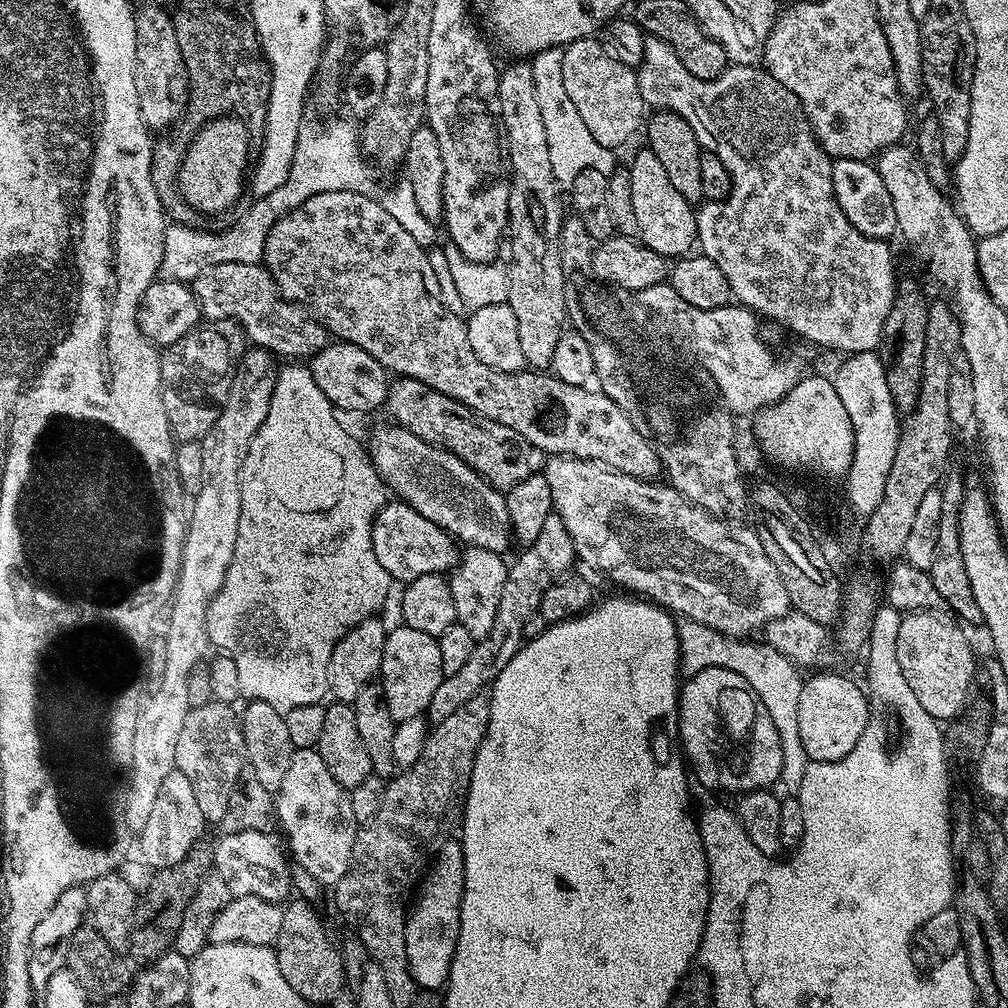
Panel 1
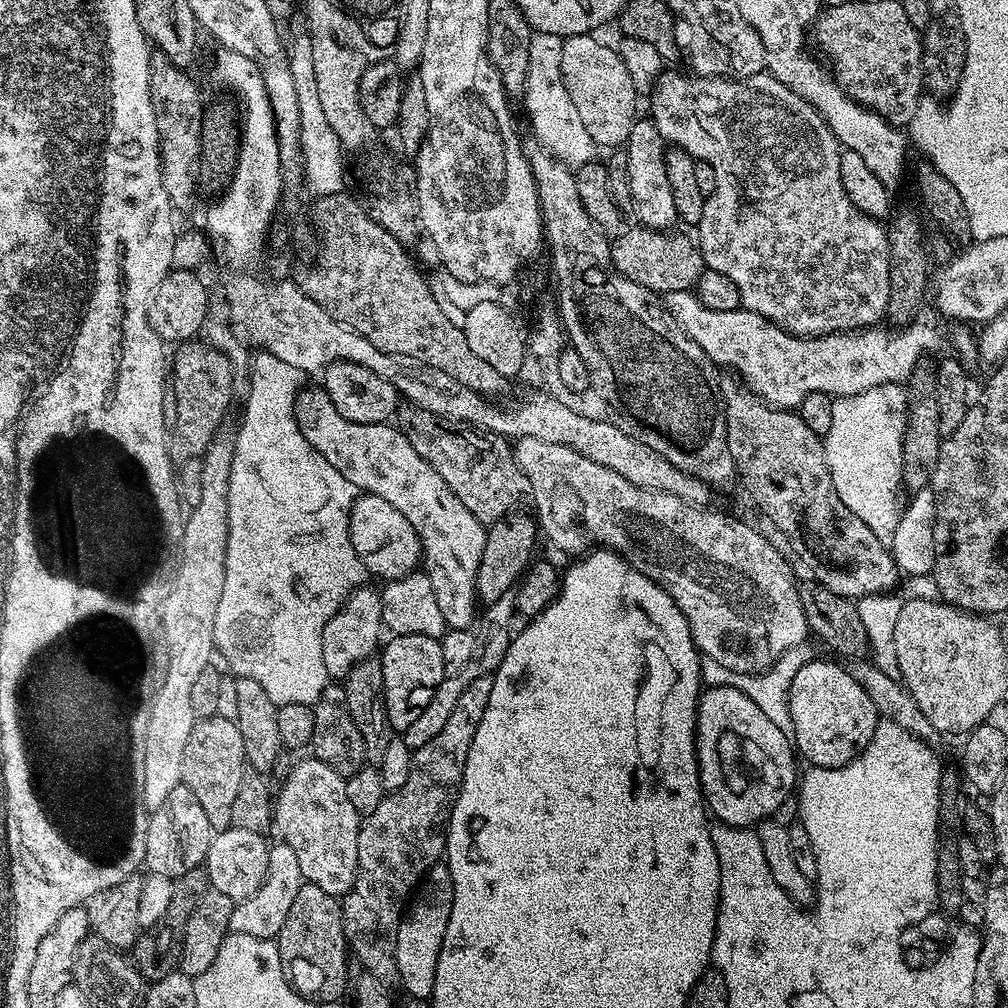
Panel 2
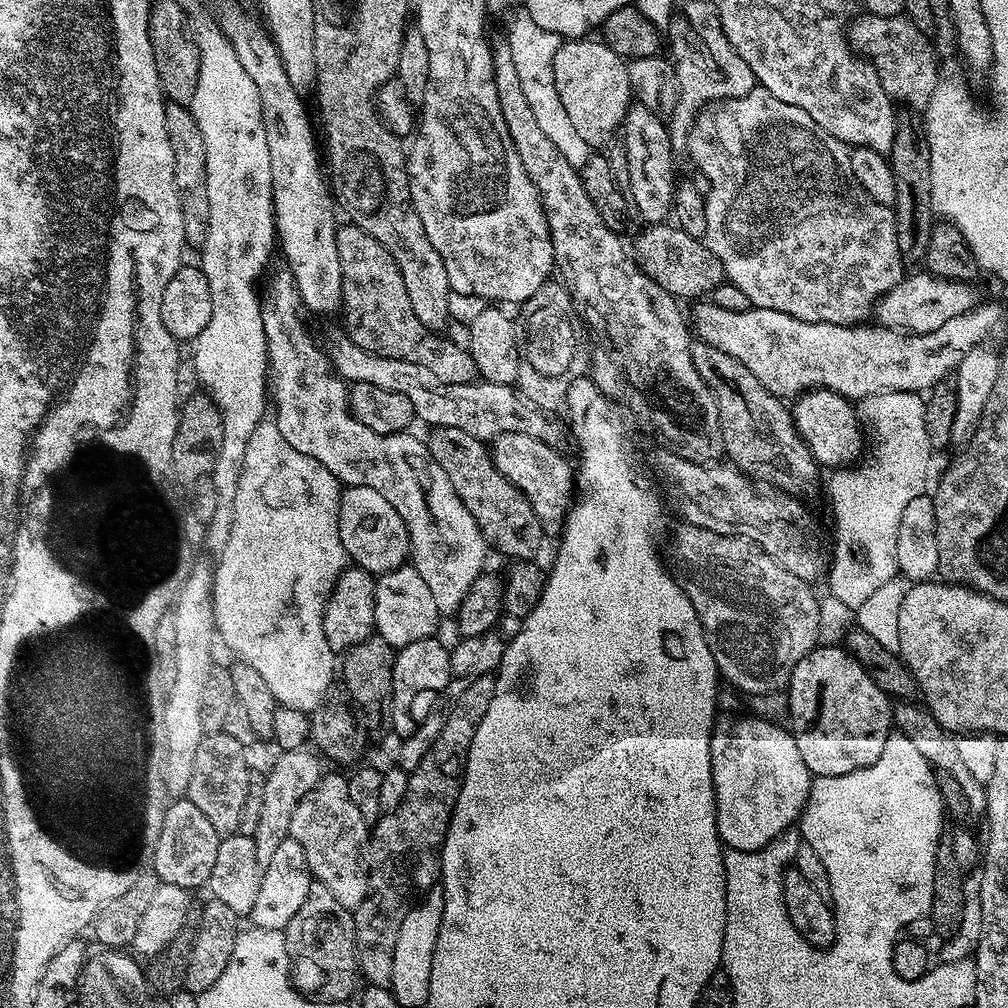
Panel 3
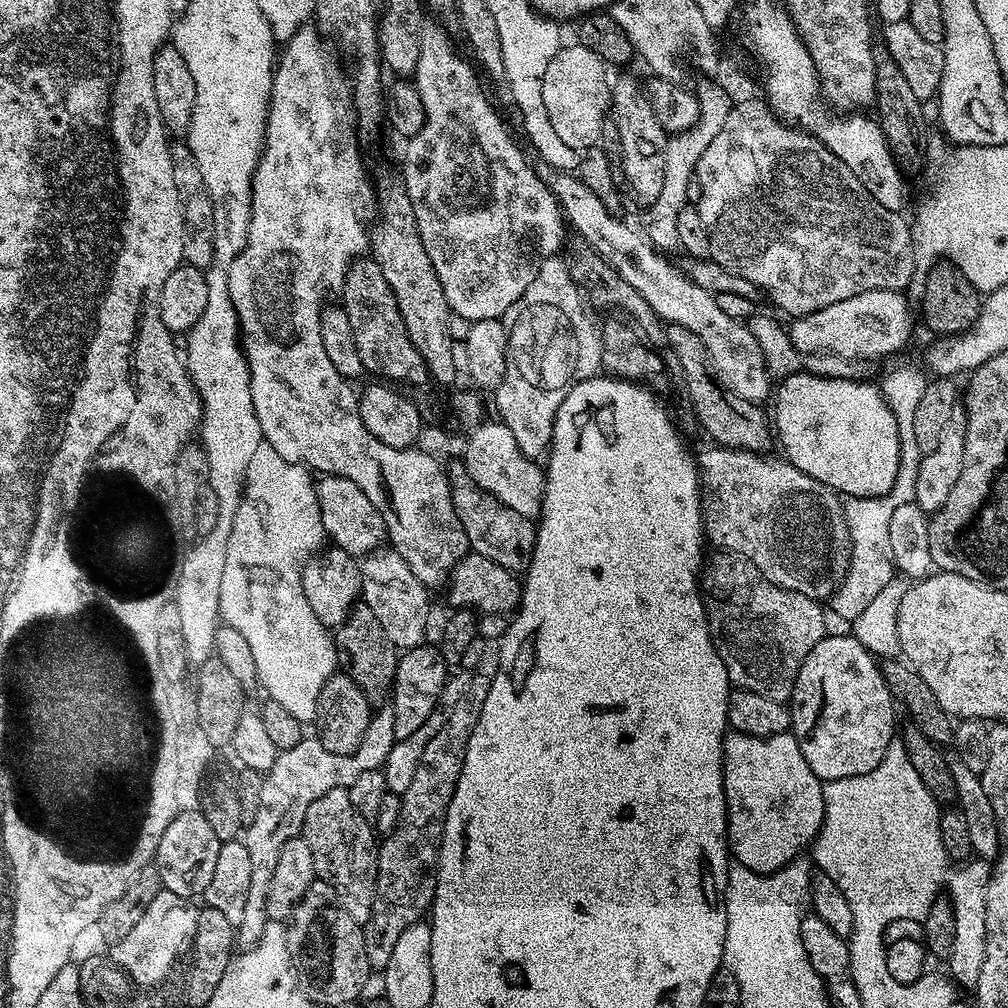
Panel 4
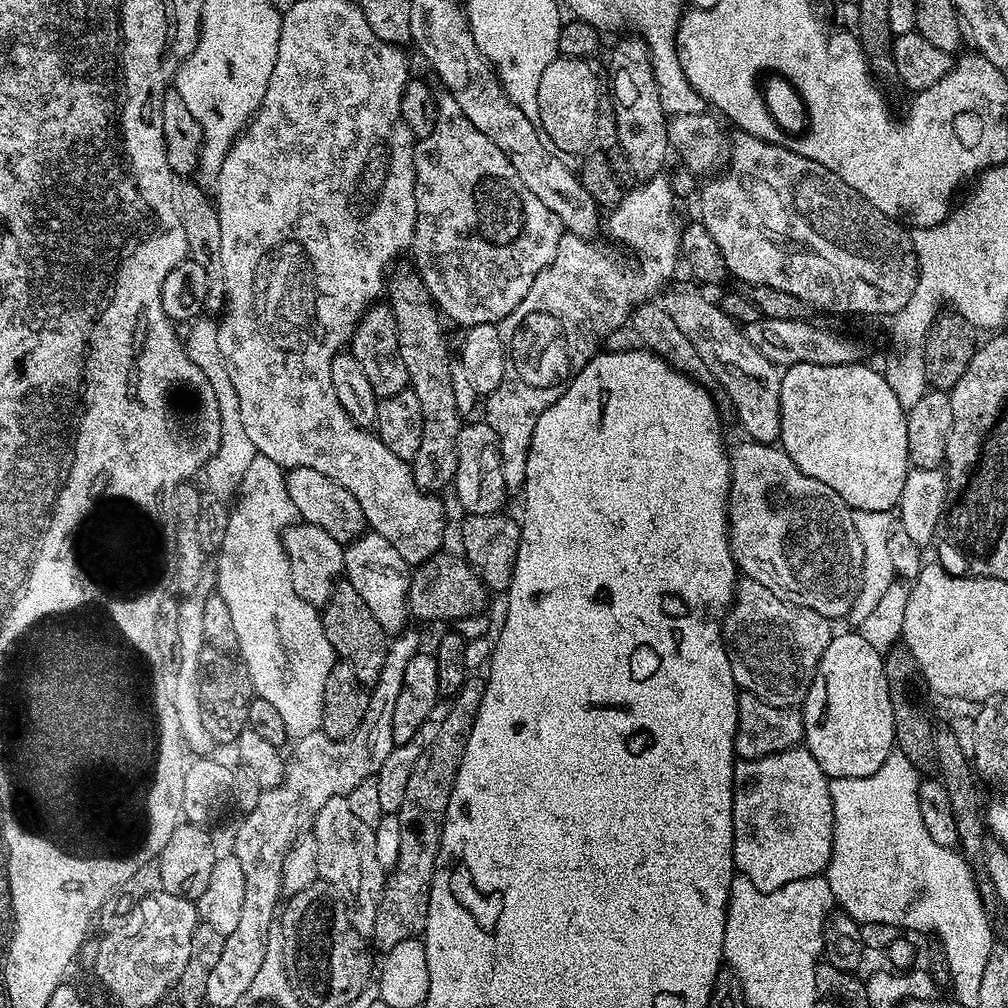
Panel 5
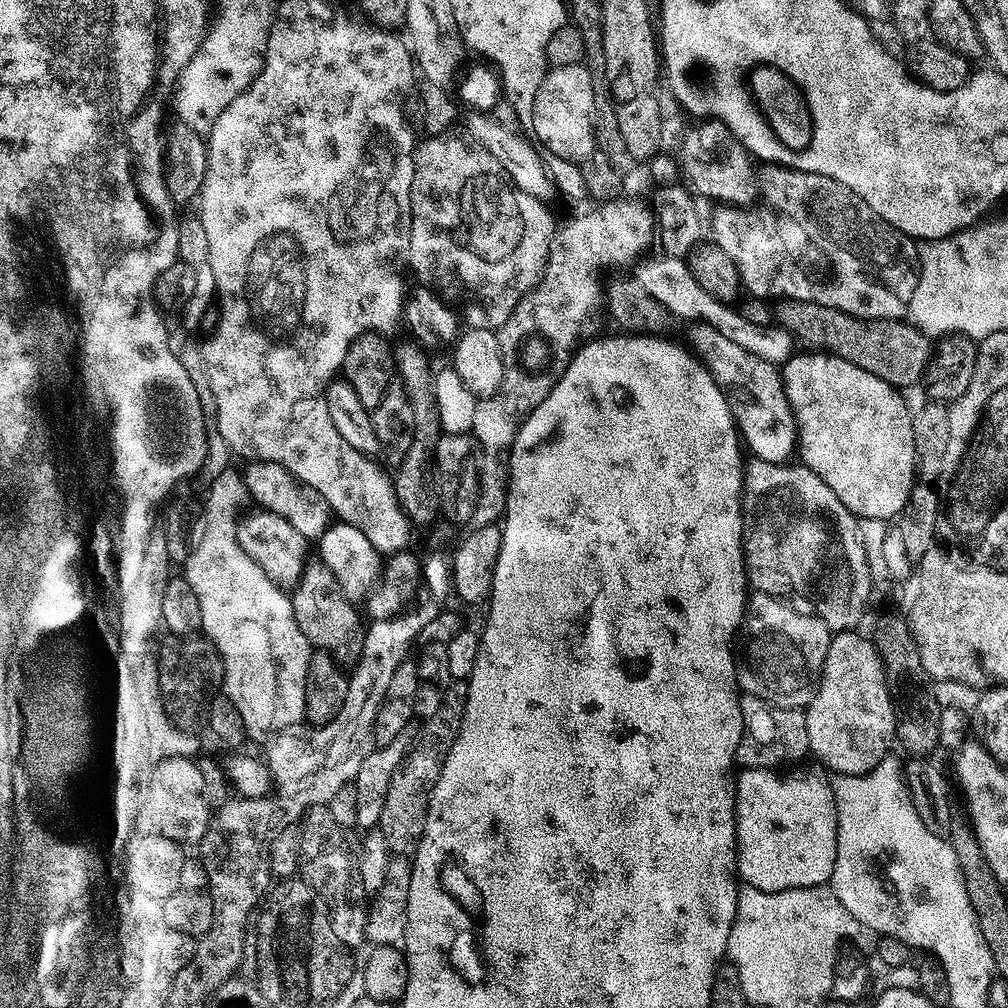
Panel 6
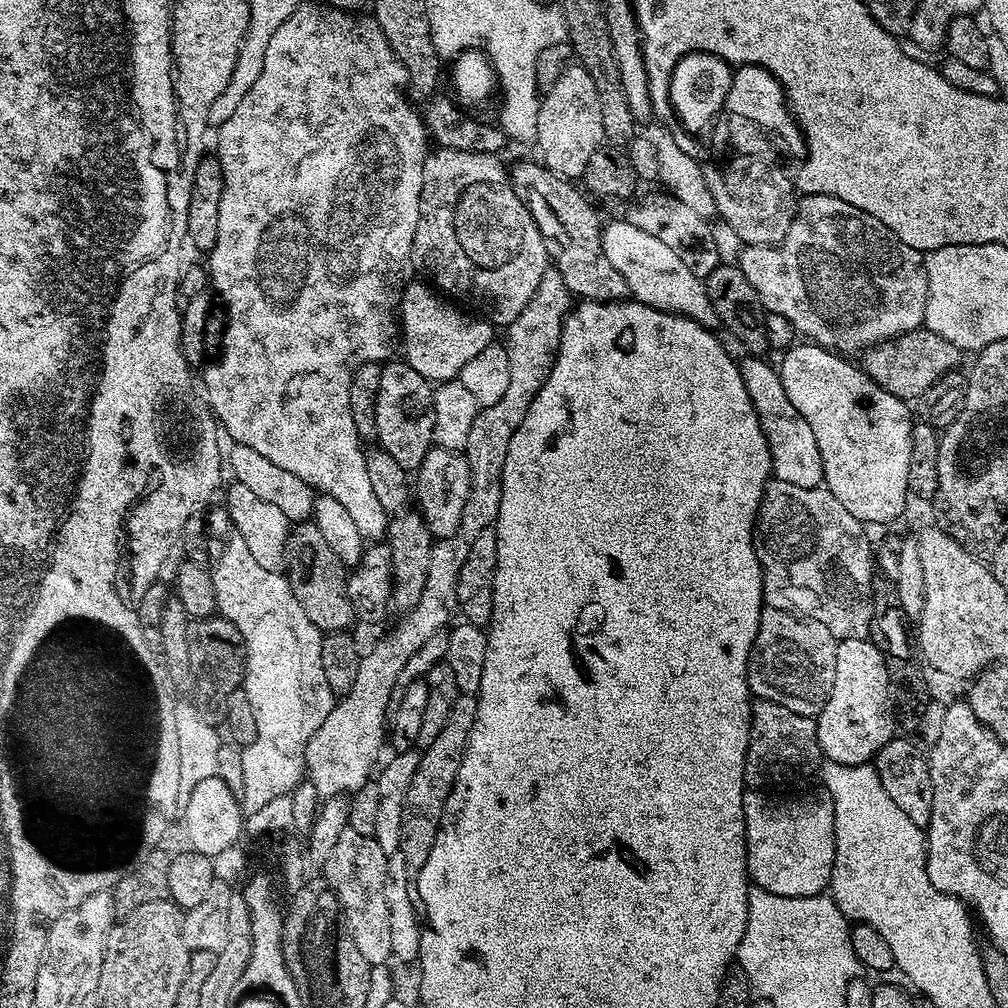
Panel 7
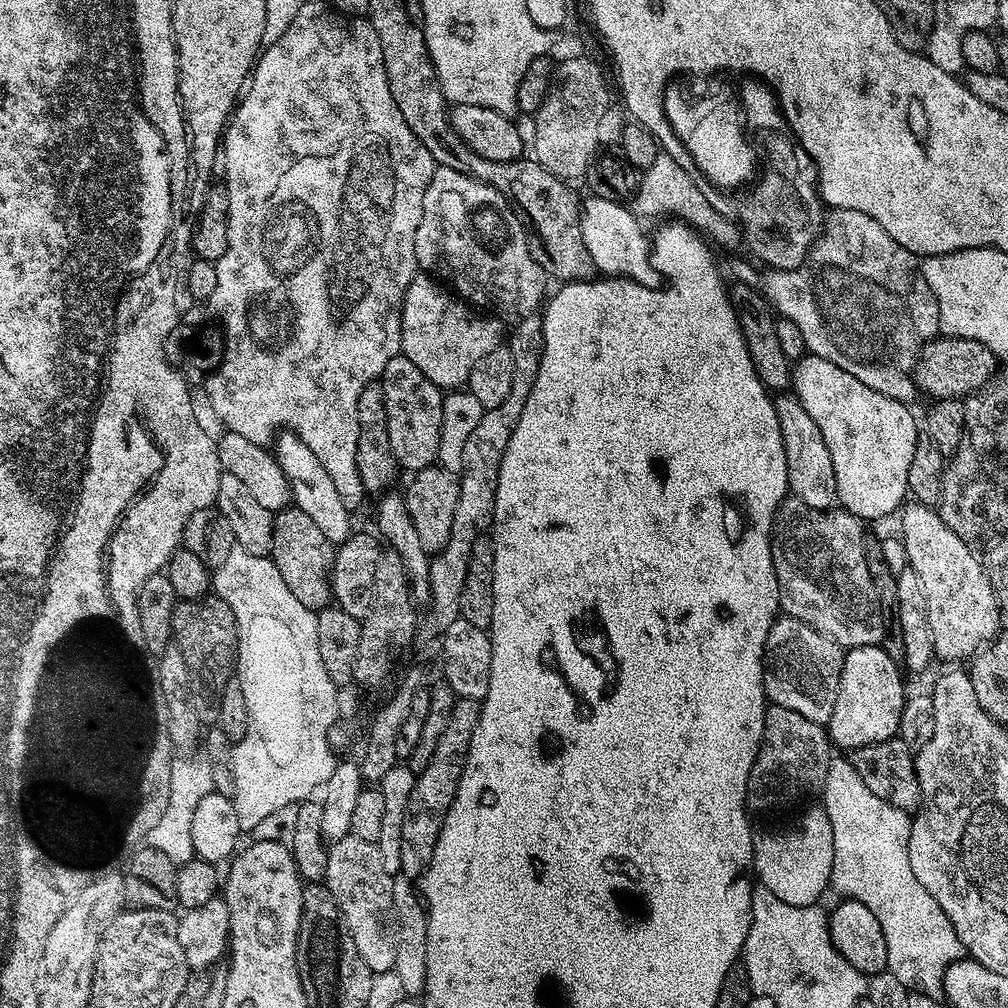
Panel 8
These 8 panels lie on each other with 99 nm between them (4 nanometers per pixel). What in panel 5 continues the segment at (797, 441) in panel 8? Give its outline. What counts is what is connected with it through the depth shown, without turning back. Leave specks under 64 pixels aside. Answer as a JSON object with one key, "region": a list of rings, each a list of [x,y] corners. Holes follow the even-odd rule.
{"region":[[[668,292],[662,299],[662,306],[674,322],[678,322],[678,330],[690,338],[698,358],[712,371],[713,381],[724,387],[740,424],[744,427],[744,436],[749,440],[756,440],[759,444],[775,445],[780,439],[780,377],[781,369],[771,364],[757,349],[744,337],[741,325],[736,324],[725,314],[719,303],[707,300],[700,292]]]}

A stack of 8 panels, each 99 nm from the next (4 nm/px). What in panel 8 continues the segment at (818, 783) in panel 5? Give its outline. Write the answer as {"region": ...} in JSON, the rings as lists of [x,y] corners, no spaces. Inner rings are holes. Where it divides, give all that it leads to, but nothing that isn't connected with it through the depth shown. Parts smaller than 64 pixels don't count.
{"region":[[[816,806],[813,812],[808,812],[800,820],[800,825],[785,836],[764,836],[755,841],[752,853],[752,866],[757,881],[770,894],[782,898],[782,902],[790,902],[790,906],[819,905],[820,895],[829,891],[832,883],[832,867],[834,866],[834,830],[830,826],[830,818],[823,807]]]}

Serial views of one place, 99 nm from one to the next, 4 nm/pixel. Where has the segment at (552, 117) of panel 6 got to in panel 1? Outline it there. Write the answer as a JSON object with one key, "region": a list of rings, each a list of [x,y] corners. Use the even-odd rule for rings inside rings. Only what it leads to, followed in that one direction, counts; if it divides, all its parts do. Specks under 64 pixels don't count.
{"region":[[[599,39],[575,40],[573,44],[564,48],[562,86],[566,86],[566,94],[570,94],[570,102],[574,102],[574,107],[578,110],[578,118],[582,118],[582,122],[586,122],[586,130],[590,130],[590,134],[594,134],[594,138],[607,148],[619,149],[619,144],[626,143],[635,134],[636,127],[639,124],[641,127],[642,121],[645,119],[646,105],[638,90],[635,71],[615,60],[604,49]]]}

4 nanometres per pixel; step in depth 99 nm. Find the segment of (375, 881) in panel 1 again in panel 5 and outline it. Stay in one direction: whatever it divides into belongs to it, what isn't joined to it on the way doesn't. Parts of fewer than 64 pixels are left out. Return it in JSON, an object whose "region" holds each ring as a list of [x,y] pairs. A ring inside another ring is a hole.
{"region":[[[472,674],[464,681],[456,696],[451,697],[446,722],[438,726],[436,735],[428,742],[422,758],[414,762],[410,782],[406,782],[406,795],[398,813],[402,826],[402,847],[398,850],[398,862],[387,873],[384,893],[378,906],[378,918],[374,922],[374,934],[370,940],[387,950],[398,946],[398,942],[417,939],[426,926],[426,914],[430,902],[430,886],[436,873],[436,859],[444,829],[446,810],[450,806],[450,794],[462,762],[470,730],[476,721],[476,708],[482,706],[485,681]]]}

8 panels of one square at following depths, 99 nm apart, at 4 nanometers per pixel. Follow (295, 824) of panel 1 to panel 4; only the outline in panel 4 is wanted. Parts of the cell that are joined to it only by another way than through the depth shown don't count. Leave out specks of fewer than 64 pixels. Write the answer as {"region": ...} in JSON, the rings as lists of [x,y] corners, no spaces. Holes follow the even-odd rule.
{"region":[[[347,787],[330,790],[310,804],[302,835],[314,854],[317,877],[336,891],[346,914],[350,914],[356,924],[363,926],[374,906],[378,836],[373,825],[358,814],[350,802]]]}

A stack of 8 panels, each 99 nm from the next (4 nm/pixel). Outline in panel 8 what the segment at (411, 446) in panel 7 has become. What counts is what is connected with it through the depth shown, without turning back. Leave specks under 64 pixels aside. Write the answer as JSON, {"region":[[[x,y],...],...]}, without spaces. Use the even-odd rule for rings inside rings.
{"region":[[[403,354],[386,362],[386,370],[382,370],[378,383],[386,406],[386,430],[390,434],[390,450],[397,465],[403,471],[405,468],[408,474],[415,474],[435,465],[442,434],[442,402],[445,393]]]}

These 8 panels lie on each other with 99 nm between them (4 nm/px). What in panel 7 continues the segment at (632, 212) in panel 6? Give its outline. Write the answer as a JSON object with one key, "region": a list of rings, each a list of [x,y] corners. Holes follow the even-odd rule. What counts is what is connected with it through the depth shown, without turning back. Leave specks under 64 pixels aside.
{"region":[[[549,266],[542,274],[542,282],[538,282],[538,290],[526,302],[522,314],[507,325],[508,340],[506,347],[510,358],[510,386],[520,392],[528,392],[526,396],[535,396],[540,387],[546,382],[540,374],[550,374],[556,361],[556,351],[560,345],[560,335],[564,318],[570,311],[570,293],[566,282],[562,282],[562,274],[554,266]]]}

